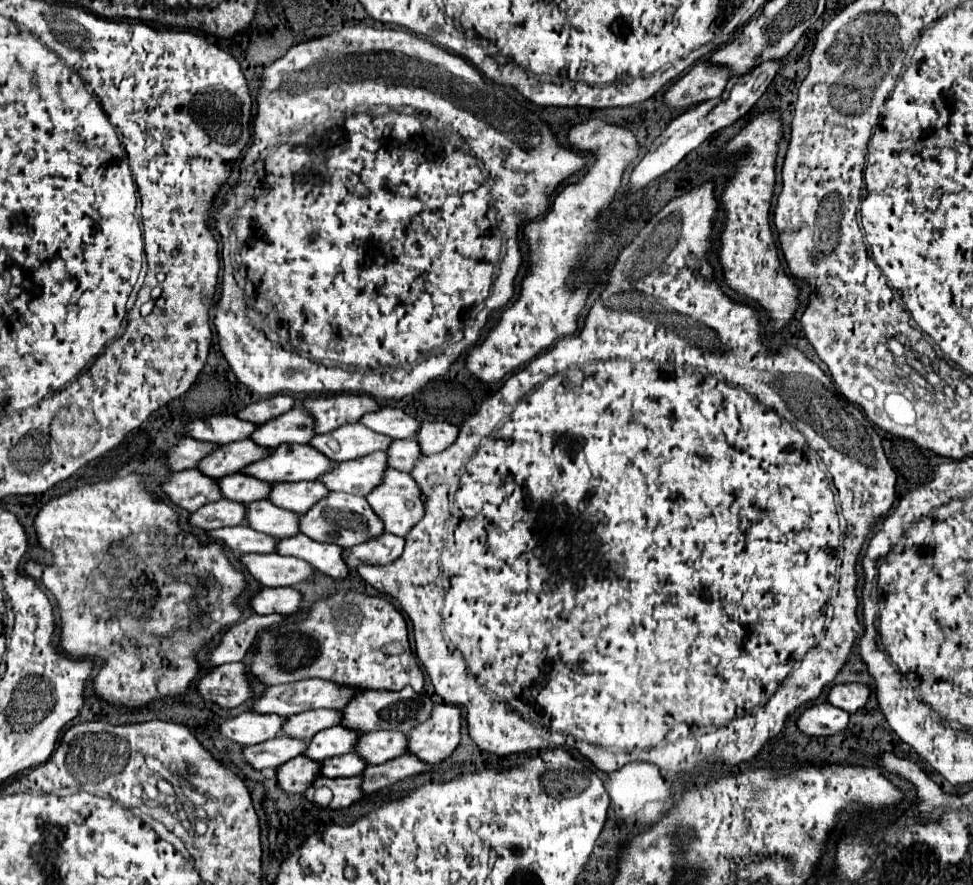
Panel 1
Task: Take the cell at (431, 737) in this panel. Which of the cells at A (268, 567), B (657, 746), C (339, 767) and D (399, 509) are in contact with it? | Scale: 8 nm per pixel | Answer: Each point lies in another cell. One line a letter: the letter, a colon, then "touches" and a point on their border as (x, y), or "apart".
A: apart
B: touches (455, 705)
C: apart
D: apart

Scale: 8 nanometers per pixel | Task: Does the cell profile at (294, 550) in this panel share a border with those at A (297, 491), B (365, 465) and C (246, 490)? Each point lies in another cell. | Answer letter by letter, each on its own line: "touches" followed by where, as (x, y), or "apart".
A: apart
B: apart
C: apart

